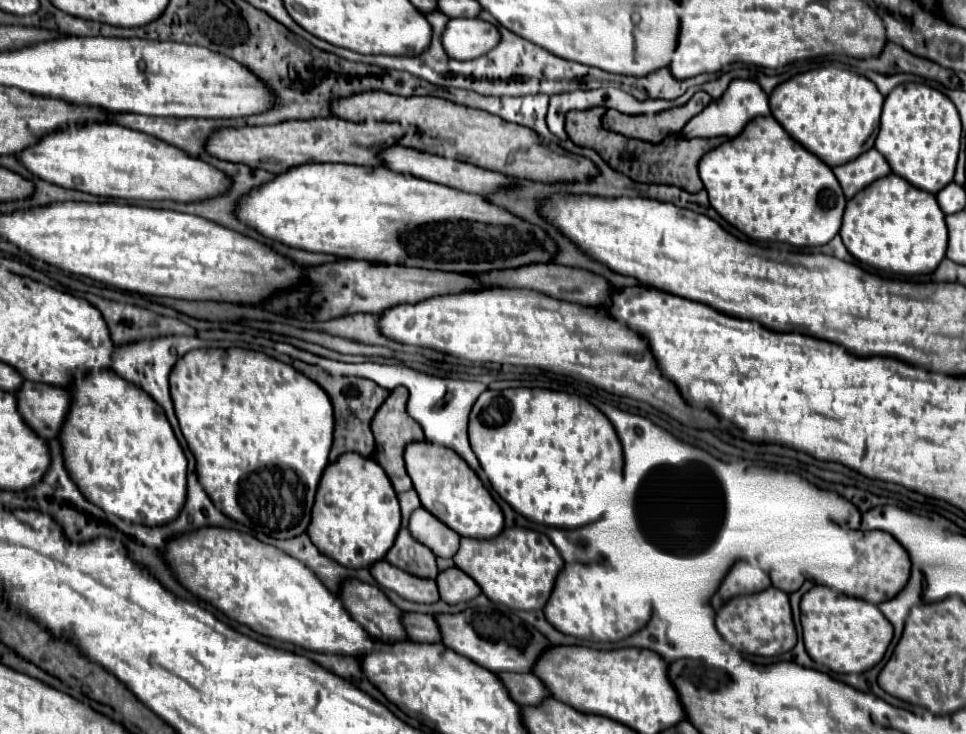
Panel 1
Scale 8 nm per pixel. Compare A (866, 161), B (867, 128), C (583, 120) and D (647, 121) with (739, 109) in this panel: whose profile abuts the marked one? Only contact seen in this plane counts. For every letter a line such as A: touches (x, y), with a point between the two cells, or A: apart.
A: apart
B: touches (768, 105)
C: touches (704, 137)
D: touches (696, 114)

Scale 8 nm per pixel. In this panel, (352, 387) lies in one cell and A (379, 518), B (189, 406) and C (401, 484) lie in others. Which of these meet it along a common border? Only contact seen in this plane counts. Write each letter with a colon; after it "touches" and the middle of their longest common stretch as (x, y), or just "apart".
A: touches (349, 452)
B: touches (330, 402)
C: touches (371, 422)

